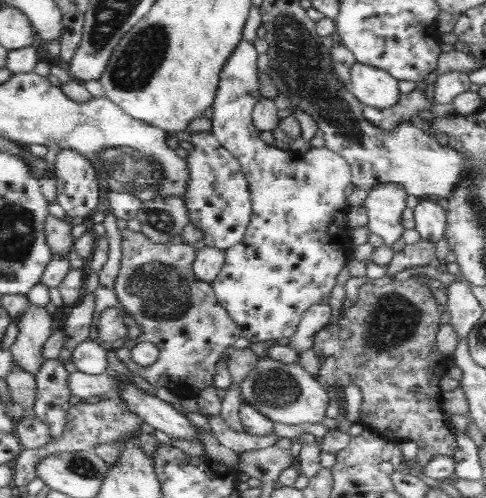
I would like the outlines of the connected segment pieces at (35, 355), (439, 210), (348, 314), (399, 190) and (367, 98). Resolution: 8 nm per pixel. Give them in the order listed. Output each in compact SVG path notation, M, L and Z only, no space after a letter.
M30 303L30 308L20 315L21 329L17 344L11 349L17 364L29 374L38 375L47 362L44 350L55 335L53 316L40 305Z
M420 199L413 209L413 217L421 239L436 243L444 237L447 218L444 208L435 199Z
M411 278L384 286L365 283L358 288L356 295L357 301L353 306L348 310L342 308L340 318L327 323L314 338L313 350L321 365L315 377L317 382L323 387L331 385L342 390L351 383L358 385L364 399L358 417L352 420L357 420L388 441L416 442L419 453L413 463L418 463L422 469L438 455L452 457L457 443L439 405L442 392L439 379L447 373L449 366L446 358L437 350L441 314L431 290L421 287Z
M375 184L364 199L368 217L366 228L384 240L384 245L396 244L402 233L402 213L406 208L407 192L399 184Z
M354 62L350 70L350 93L366 106L386 109L396 104L401 92L398 79L380 68Z

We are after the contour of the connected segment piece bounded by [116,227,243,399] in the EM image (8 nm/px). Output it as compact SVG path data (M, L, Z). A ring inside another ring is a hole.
M126 227L123 230L124 250L123 266L116 282L118 297L122 300L122 309L132 316L141 326L142 335L117 351L119 359L130 369L143 377L156 388L170 389L179 398L195 398L204 388L214 387L216 364L224 358L227 348L243 335L231 318L231 313L223 308L218 294L210 288L208 281L195 276L194 262L198 250L184 242L181 244L154 242L143 230L136 232ZM142 342L154 343L161 352L159 359L152 366L140 366L131 358L133 345Z

